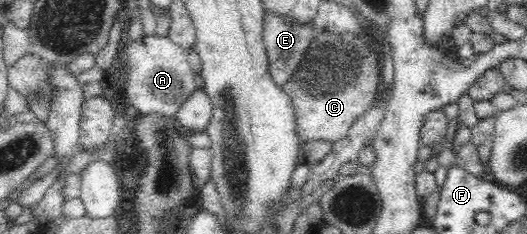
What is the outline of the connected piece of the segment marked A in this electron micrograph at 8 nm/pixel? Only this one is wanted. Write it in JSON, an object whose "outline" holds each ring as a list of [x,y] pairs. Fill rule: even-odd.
{"outline":[[[144,34],[137,40],[129,40],[126,48],[129,60],[128,84],[122,95],[122,103],[135,107],[139,113],[155,112],[173,116],[181,104],[196,88],[194,72],[188,62],[188,54],[168,36]]]}

